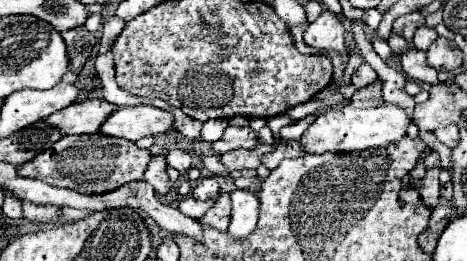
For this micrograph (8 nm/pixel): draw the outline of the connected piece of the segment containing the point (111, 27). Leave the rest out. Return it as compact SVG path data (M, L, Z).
M111 16L111 18L107 18L107 20L105 20L105 24L103 24L101 48L99 48L99 52L101 52L101 54L109 50L109 44L111 44L119 34L121 34L123 26L125 26L125 22L123 22L121 18L117 18L117 16Z

